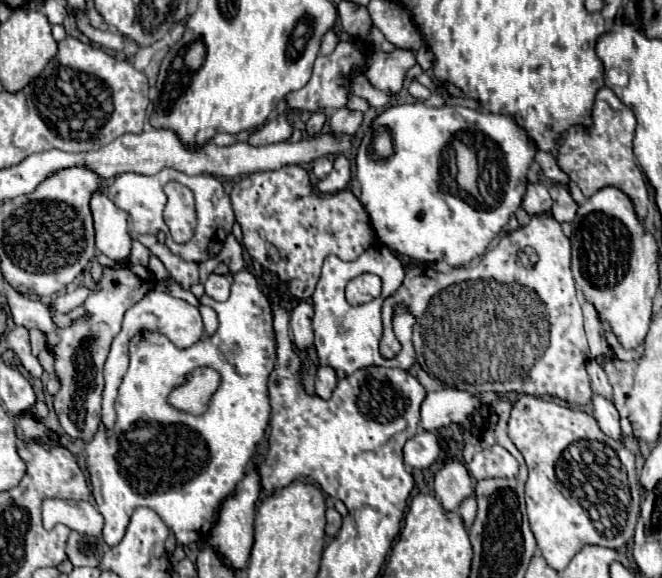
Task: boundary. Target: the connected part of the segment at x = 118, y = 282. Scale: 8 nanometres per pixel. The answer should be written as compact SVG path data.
M105 269L99 283L95 283L85 271L83 285L99 289L97 293L89 295L85 299L85 311L91 313L89 319L79 319L69 329L57 329L61 341L57 347L51 347L55 355L55 373L61 381L61 389L55 395L55 413L59 417L61 427L67 431L69 437L81 439L83 443L89 443L97 429L99 429L99 417L101 417L101 393L103 393L103 365L109 353L109 345L113 337L121 331L121 321L125 311L135 305L151 287L153 281L139 279L131 273L131 269Z

